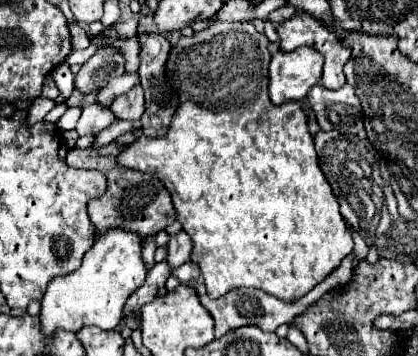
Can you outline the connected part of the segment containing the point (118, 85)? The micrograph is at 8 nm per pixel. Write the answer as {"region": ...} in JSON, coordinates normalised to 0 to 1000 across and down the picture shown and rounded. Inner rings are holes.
{"region":[[[299,202],[299,208],[285,213],[285,219],[266,219],[266,230],[261,230],[246,253],[237,253],[232,281],[237,281],[237,292],[246,292],[246,298],[266,298],[266,287],[270,287],[285,264],[294,264],[294,258],[323,247],[328,236],[333,236],[333,213]]]}

